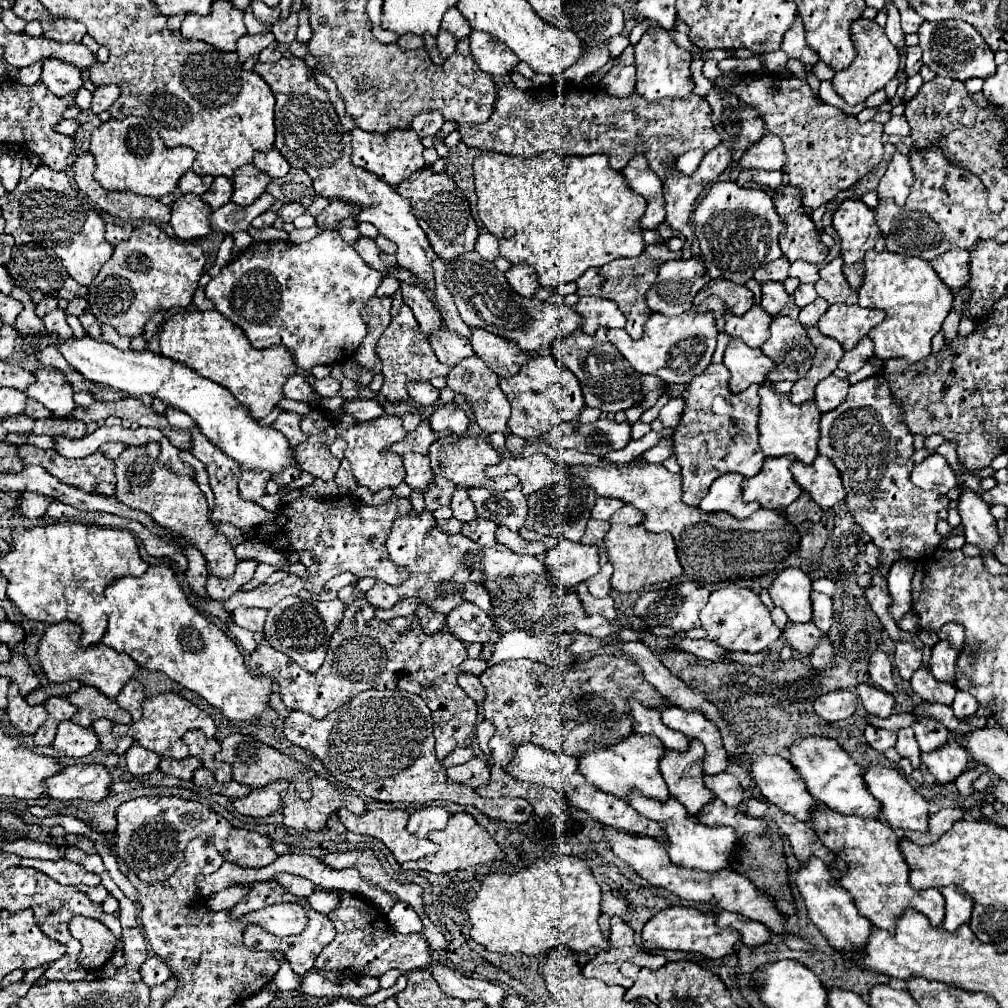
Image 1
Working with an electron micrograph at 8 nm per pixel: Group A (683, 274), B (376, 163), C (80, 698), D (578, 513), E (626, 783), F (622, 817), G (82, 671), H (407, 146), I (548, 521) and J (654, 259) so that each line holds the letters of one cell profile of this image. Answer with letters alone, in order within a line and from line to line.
A
B H
C
D I
E
F
G
J

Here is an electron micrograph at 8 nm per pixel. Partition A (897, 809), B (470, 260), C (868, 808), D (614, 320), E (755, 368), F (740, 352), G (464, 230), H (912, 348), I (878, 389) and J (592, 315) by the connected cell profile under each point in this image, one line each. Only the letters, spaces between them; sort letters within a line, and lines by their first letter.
A
B
C
D J
E F
G
H
I

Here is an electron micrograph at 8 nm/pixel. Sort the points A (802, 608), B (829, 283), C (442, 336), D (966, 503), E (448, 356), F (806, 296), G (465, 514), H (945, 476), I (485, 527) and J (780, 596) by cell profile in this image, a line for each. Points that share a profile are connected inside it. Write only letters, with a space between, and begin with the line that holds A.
A J
B
C E
D
F
G
H
I

